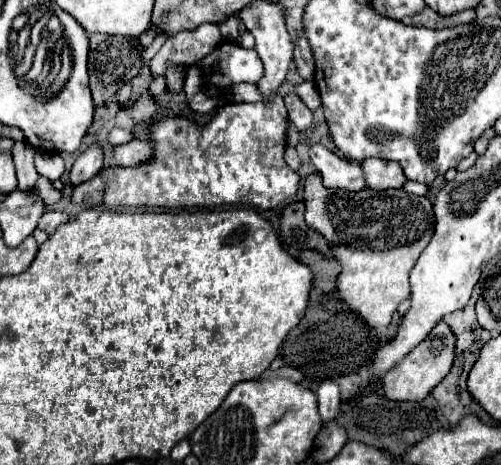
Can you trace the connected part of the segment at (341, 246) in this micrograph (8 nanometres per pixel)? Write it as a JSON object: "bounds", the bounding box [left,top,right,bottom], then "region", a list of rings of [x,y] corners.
{"bounds":[305,174,435,328],"region":[[[309,174],[305,180],[305,220],[307,226],[321,232],[329,246],[335,252],[335,258],[341,262],[343,270],[337,278],[339,292],[343,294],[343,300],[359,312],[365,322],[373,328],[389,326],[397,306],[403,302],[403,298],[411,296],[409,288],[409,272],[415,266],[421,250],[429,244],[433,230],[435,230],[435,214],[433,204],[427,196],[415,196],[399,190],[363,190],[363,192],[341,192],[341,190],[329,190],[323,186],[319,174]]]}

